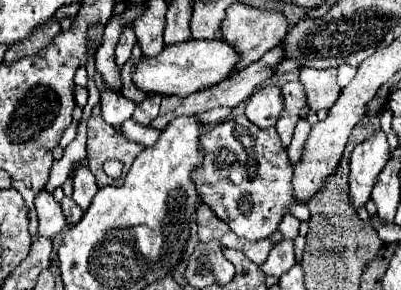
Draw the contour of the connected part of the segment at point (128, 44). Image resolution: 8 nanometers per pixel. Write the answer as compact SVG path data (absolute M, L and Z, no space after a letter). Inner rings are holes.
M125 25L119 41L117 41L117 47L115 47L115 61L119 63L119 67L123 67L129 57L131 57L131 49L135 45L135 33L133 33L133 25Z

